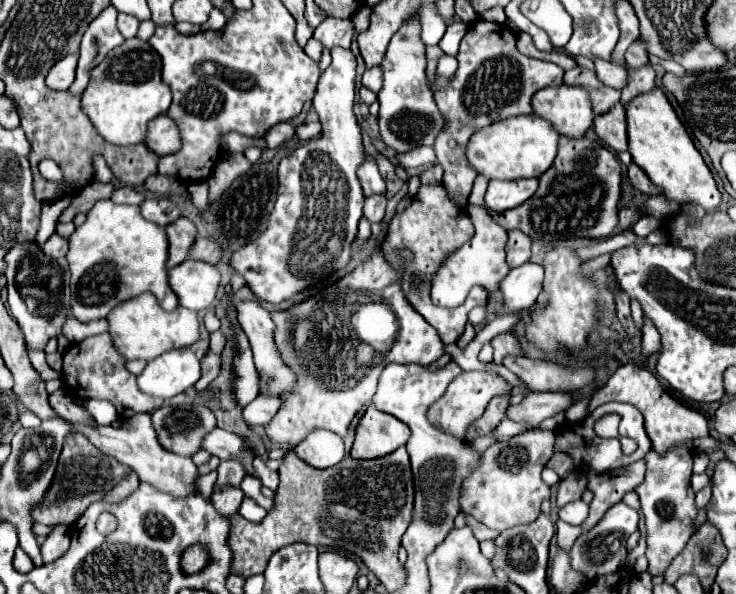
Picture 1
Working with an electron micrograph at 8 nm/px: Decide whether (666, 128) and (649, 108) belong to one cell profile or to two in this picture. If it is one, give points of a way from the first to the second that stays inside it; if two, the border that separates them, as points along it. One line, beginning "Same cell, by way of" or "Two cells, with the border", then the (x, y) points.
Same cell, by way of (655, 121)

